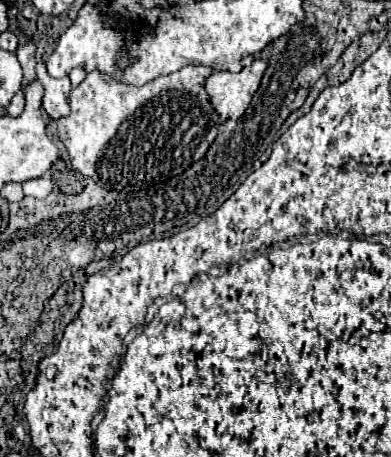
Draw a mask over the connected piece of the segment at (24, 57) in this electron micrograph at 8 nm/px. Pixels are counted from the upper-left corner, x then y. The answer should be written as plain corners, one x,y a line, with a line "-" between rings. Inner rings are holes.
26,43
24,47
20,47
16,51
16,57
18,57
18,63
24,71
24,79
22,79
22,87
30,85
32,81
36,81
36,73
34,73
34,67
36,67
36,59
34,59
34,51
36,51
36,45
34,43

